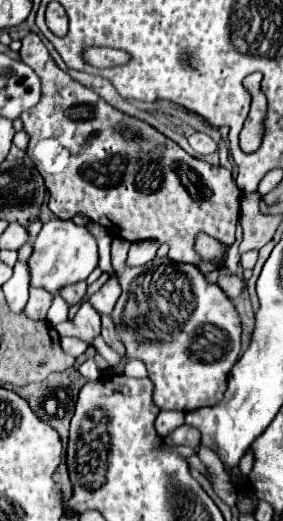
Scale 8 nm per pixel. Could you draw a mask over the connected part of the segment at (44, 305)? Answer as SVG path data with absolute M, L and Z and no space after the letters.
M31 287L25 313L31 319L45 319L45 313L49 311L51 303L53 303L53 293L43 291L41 287Z

